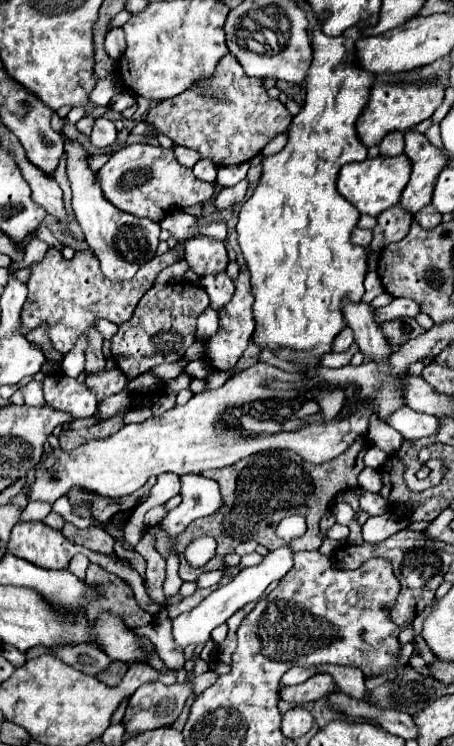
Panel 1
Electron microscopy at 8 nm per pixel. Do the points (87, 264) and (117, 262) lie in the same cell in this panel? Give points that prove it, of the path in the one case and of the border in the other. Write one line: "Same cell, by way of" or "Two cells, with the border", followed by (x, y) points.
Two cells, with the border (89, 249), (99, 259), (101, 272), (109, 280), (114, 281), (132, 280), (137, 275), (137, 272), (156, 256)

